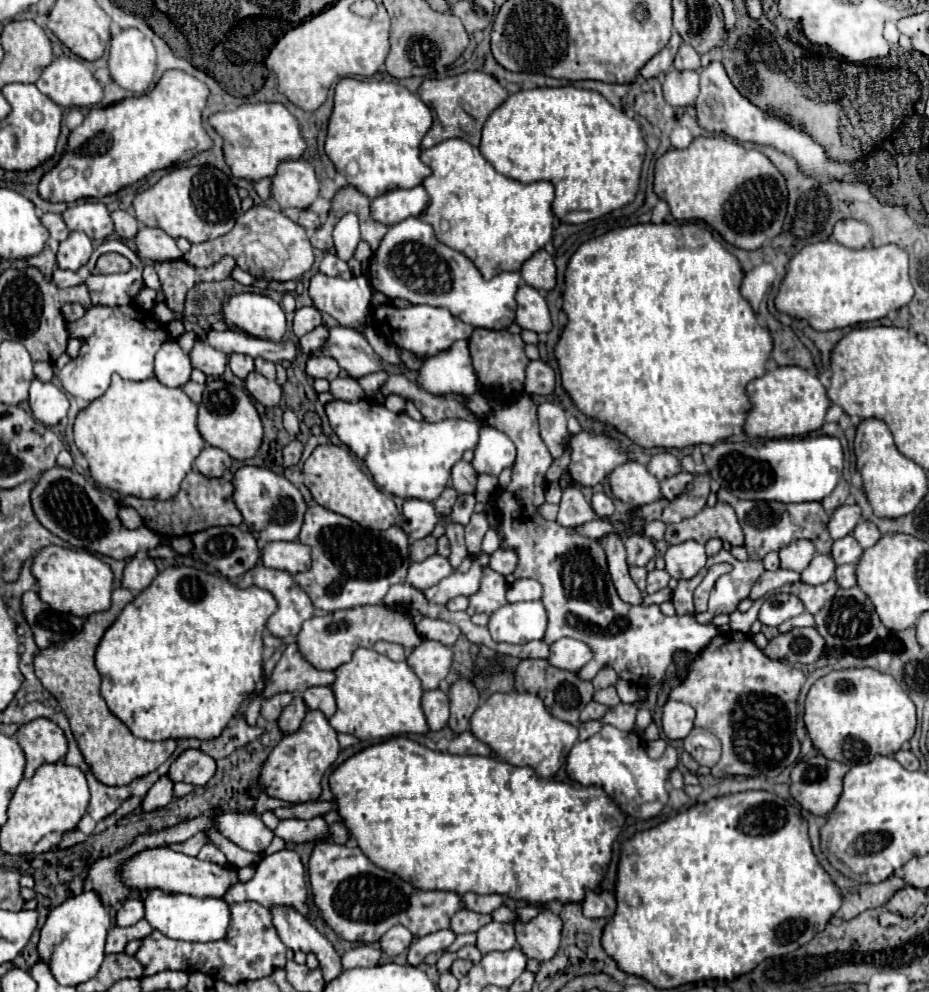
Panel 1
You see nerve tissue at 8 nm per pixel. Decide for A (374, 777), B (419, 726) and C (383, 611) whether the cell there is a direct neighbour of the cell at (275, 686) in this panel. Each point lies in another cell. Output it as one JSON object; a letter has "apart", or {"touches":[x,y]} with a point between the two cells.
{"A":"apart","B":{"touches":[334,679]},"C":{"touches":[309,661]}}

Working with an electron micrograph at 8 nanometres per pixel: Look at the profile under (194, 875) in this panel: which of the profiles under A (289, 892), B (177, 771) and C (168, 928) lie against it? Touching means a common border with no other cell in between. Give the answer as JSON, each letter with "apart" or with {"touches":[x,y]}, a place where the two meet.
{"A":{"touches":[229,888]},"B":"apart","C":{"touches":[184,893]}}

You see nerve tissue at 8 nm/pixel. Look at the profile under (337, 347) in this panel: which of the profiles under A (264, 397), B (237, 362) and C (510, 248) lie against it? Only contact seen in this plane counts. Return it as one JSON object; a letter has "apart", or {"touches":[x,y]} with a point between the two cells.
{"A":"apart","B":"apart","C":"apart"}

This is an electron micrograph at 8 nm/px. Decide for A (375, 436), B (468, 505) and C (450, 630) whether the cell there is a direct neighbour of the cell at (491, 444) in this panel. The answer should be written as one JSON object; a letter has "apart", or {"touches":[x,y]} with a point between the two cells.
{"A":{"touches":[478,437]},"B":"apart","C":"apart"}

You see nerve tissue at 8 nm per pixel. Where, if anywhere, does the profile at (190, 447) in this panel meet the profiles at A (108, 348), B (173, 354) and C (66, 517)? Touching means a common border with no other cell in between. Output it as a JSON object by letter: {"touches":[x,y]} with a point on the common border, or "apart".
{"A":{"touches":[123,379]},"B":{"touches":[166,385]},"C":{"touches":[98,486]}}

